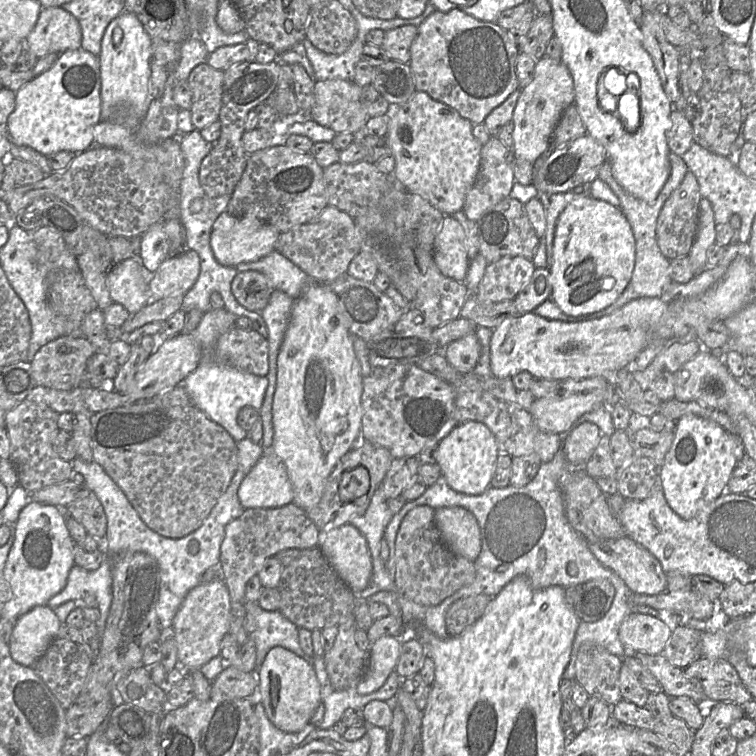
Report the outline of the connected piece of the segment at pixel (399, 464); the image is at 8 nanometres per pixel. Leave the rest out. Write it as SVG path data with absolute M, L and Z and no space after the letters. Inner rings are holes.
M418 457L394 458L385 478L382 488L387 499L402 494L418 475L420 461Z

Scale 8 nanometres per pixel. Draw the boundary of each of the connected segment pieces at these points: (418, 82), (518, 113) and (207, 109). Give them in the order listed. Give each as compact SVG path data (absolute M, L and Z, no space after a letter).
M459 9L448 12L435 10L419 26L410 46L409 66L417 91L426 92L431 98L455 109L473 125L482 124L493 109L502 104L519 87L516 62L520 50L508 30L495 22L476 19Z
M546 55L536 62L534 77L528 85L521 88L513 113L514 158L534 163L550 151L555 128L563 112L574 103L574 94L572 74L563 62L557 62Z
M202 63L193 68L187 82L192 95L191 121L200 131L219 119L224 71Z

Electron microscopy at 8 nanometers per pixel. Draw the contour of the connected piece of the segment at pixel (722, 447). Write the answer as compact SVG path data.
M684 415L676 423L674 439L658 475L665 499L682 519L690 520L722 494L729 492L727 483L738 461L734 455L734 437L719 424Z

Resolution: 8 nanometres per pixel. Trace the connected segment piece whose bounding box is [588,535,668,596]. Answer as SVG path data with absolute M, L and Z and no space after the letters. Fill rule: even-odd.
M625 535L615 539L600 539L597 542L588 543L588 546L595 558L603 566L618 575L631 592L648 596L666 592L668 576L663 571L661 564L629 536Z

